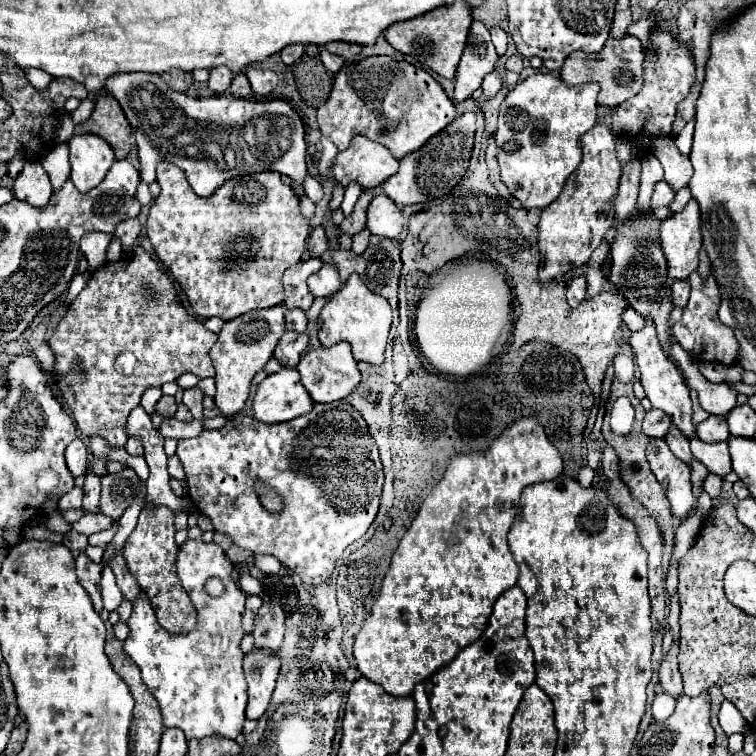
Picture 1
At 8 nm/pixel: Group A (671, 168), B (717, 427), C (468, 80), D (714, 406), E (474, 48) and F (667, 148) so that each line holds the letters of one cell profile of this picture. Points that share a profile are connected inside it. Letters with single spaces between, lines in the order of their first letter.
A F
B
C E
D

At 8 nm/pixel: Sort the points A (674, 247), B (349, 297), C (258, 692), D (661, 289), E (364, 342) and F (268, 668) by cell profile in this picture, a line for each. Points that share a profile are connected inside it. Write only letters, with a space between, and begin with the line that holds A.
A
B E
C F
D

